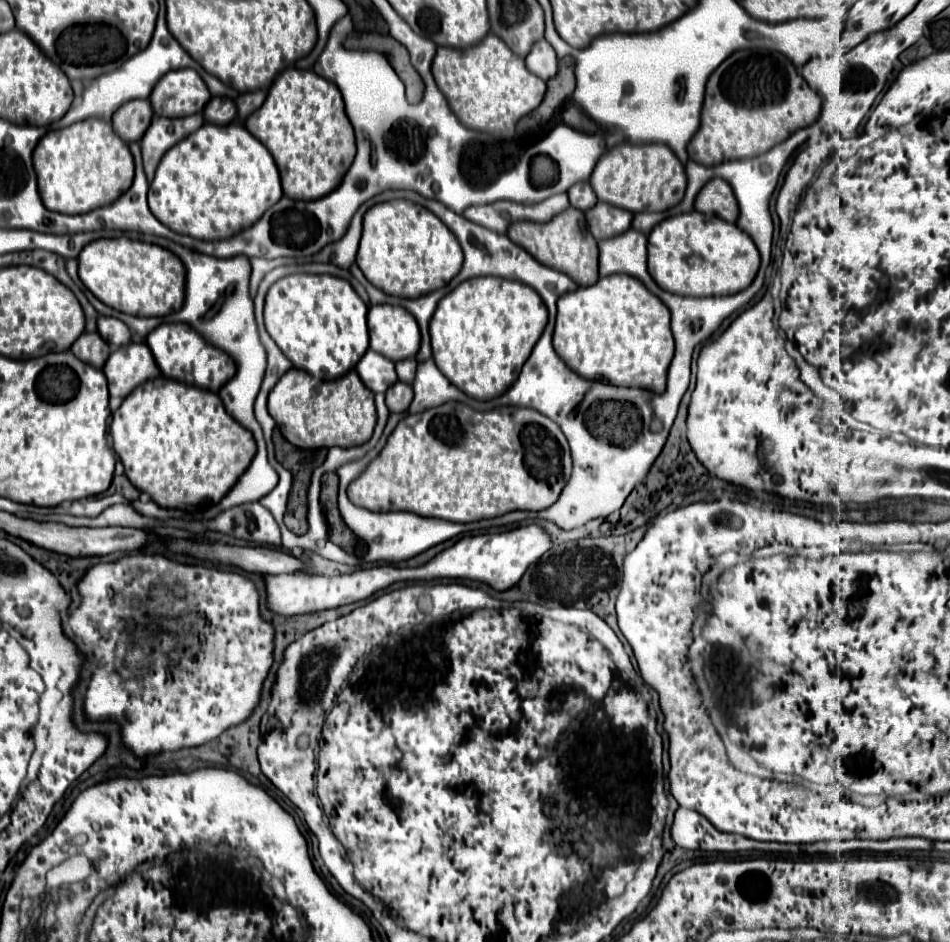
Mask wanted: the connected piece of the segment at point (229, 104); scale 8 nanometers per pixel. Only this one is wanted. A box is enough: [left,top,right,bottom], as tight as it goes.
[203,97,237,125]

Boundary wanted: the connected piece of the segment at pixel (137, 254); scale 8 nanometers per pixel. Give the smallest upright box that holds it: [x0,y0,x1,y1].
[79,237,185,317]

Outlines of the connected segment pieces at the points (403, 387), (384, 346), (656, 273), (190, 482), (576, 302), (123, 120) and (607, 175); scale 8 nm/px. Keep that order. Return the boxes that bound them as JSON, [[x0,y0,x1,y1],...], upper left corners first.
[[387,381,413,413],[369,305,419,359],[647,211,759,297],[109,375,257,511],[553,275,673,393],[113,99,151,143],[591,143,687,213]]

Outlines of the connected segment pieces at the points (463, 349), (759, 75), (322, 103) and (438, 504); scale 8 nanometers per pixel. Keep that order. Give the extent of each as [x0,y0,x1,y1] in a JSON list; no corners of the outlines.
[[429,277,547,401],[687,49,821,165],[245,67,355,201],[347,401,569,523]]

